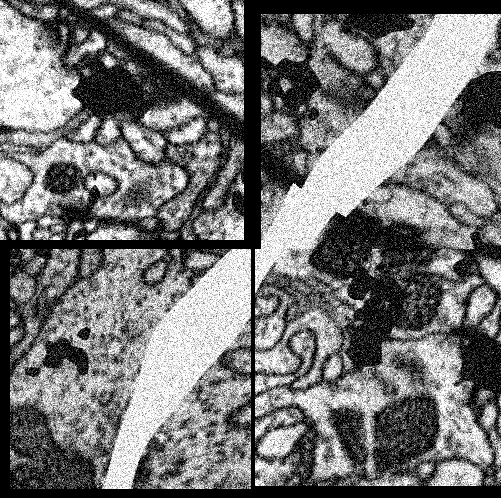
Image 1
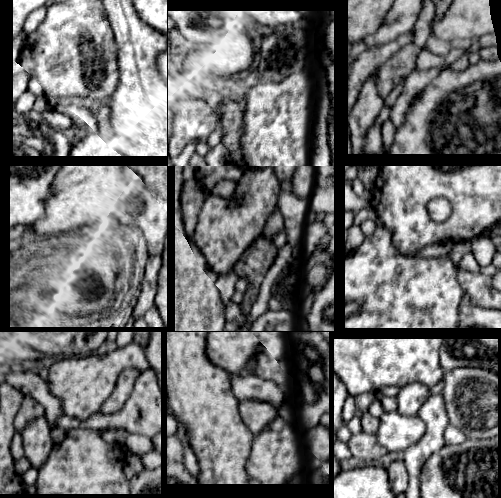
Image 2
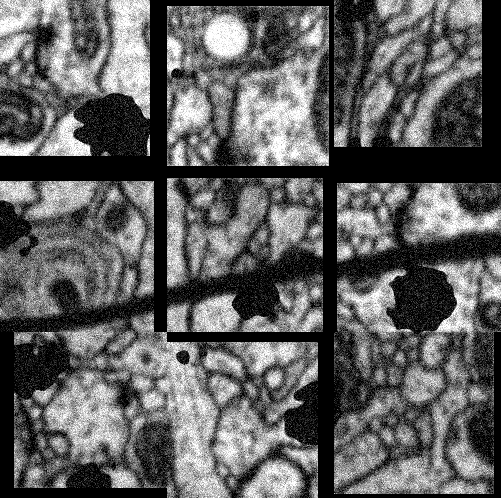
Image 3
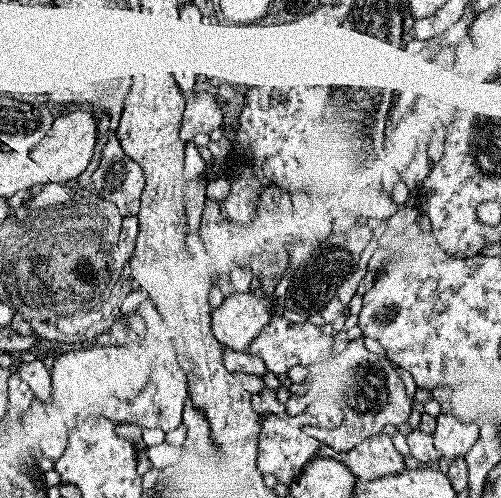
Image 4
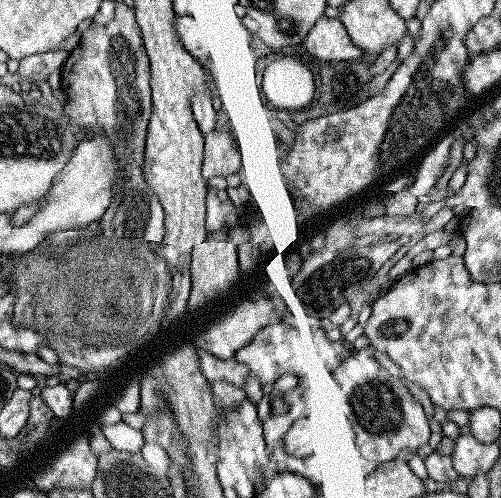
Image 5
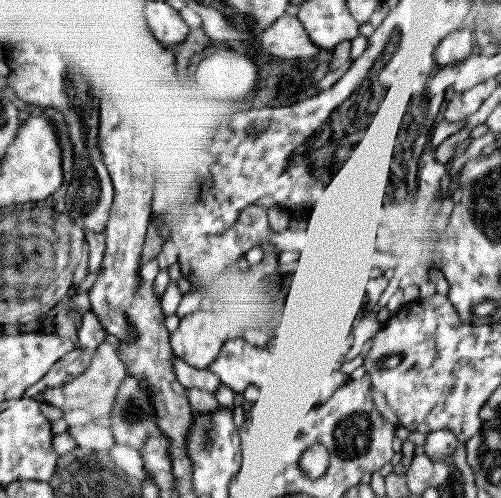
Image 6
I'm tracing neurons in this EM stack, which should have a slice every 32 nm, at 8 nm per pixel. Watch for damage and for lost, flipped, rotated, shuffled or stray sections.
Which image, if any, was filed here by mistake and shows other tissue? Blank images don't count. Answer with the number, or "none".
1

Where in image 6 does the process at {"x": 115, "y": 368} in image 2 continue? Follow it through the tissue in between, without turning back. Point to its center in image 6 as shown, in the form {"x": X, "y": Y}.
{"x": 8, "y": 368}

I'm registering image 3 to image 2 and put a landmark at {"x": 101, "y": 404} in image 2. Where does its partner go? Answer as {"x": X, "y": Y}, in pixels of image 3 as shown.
{"x": 107, "y": 344}

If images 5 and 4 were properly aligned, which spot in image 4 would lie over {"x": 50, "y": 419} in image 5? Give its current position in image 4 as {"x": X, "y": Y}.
{"x": 31, "y": 400}

